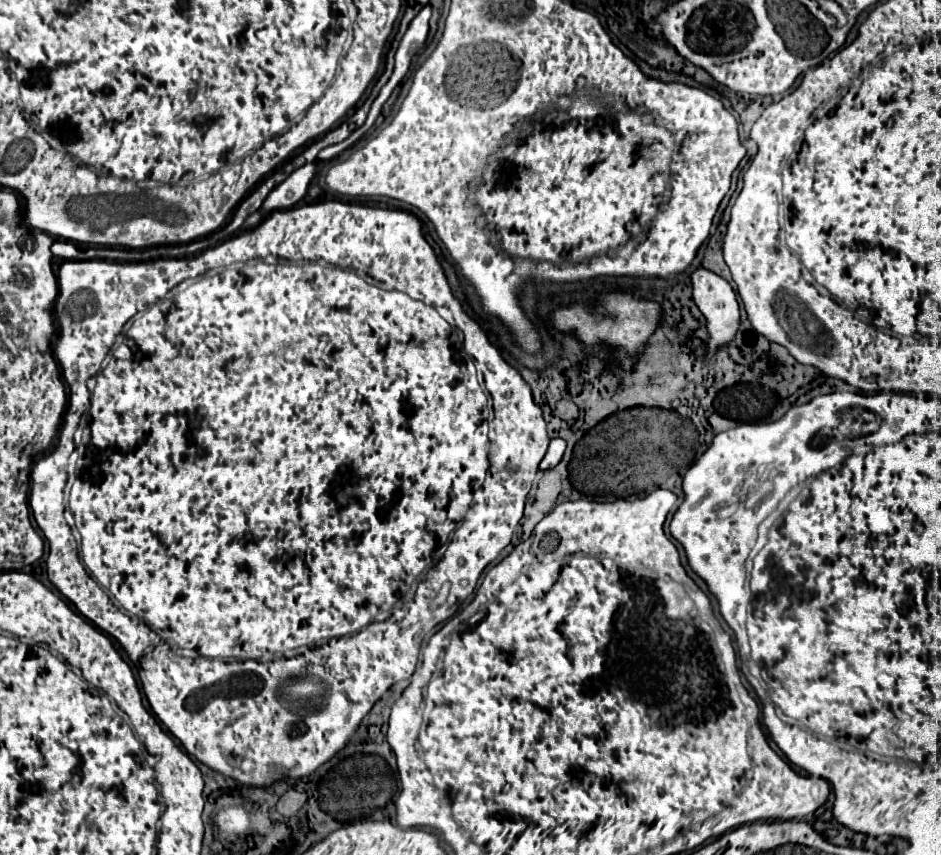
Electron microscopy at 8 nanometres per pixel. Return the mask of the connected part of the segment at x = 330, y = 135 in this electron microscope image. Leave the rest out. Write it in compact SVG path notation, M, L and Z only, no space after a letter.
M347 122L342 123L338 128L326 133L322 138L328 146L342 142L350 135Z

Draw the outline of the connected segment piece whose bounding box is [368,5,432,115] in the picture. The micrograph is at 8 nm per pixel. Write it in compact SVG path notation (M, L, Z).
M426 5L426 7L412 19L412 23L410 23L406 35L402 37L400 47L398 47L398 51L395 53L395 65L392 77L390 77L390 81L386 83L386 87L382 89L382 93L378 95L378 99L376 99L376 103L372 105L372 109L370 109L368 115L378 115L378 113L380 113L380 111L378 111L378 109L380 109L378 105L382 105L382 103L386 101L386 97L394 91L394 87L396 87L396 85L402 81L402 77L408 73L410 57L414 57L415 54L425 47L428 29L430 29L430 27L428 27L430 15L432 15L432 9L430 9L430 5Z

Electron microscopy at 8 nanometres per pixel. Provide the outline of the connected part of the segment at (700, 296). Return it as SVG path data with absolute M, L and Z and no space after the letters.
M696 269L692 273L692 297L698 305L698 309L702 311L702 315L706 317L706 329L708 329L708 341L706 341L706 359L710 359L718 347L728 345L738 329L740 329L740 307L736 301L736 293L732 291L730 283L726 279L722 279L720 275L708 271L708 269Z

